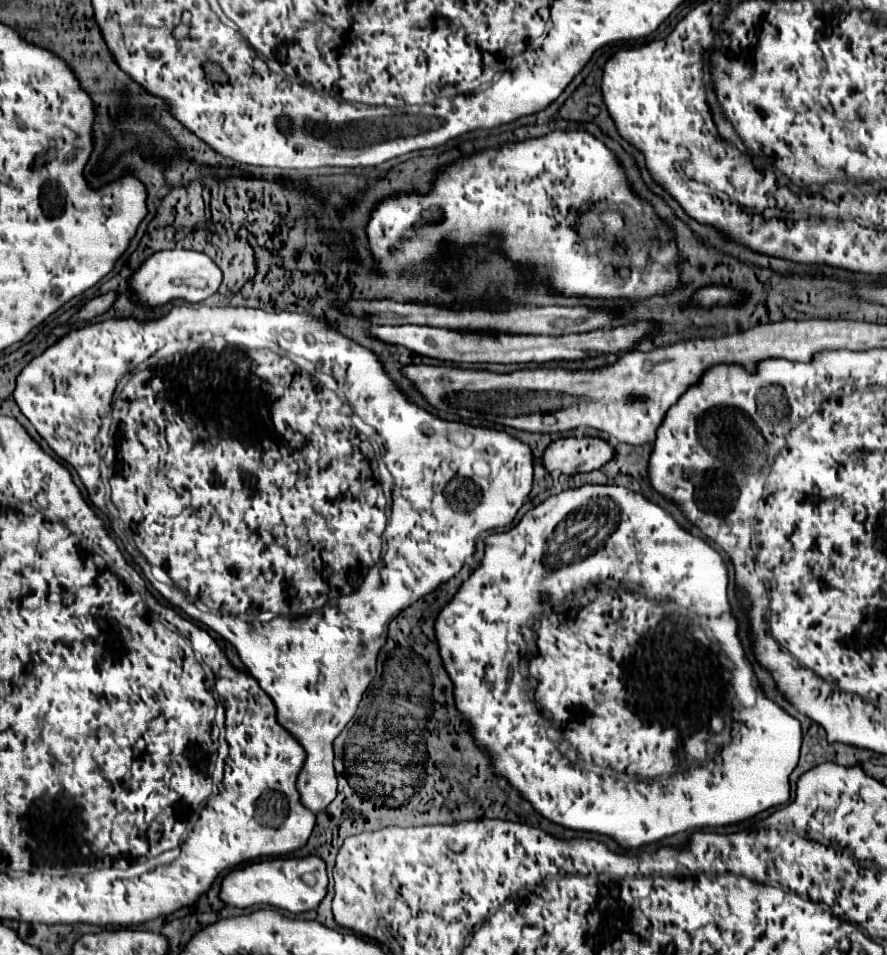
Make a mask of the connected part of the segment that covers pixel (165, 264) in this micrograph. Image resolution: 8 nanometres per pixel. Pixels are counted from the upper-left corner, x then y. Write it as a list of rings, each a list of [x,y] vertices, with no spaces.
[[[165,250],[149,256],[143,266],[133,274],[131,284],[135,288],[135,298],[149,306],[163,306],[169,300],[183,298],[187,302],[203,302],[213,296],[223,282],[223,272],[205,254],[193,250]]]

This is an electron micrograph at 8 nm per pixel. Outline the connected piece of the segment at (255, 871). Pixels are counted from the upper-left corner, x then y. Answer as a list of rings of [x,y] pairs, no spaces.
[[[319,856],[307,858],[271,858],[253,862],[241,870],[233,870],[223,878],[221,900],[237,908],[265,904],[291,914],[301,914],[317,908],[327,894],[327,870]]]

